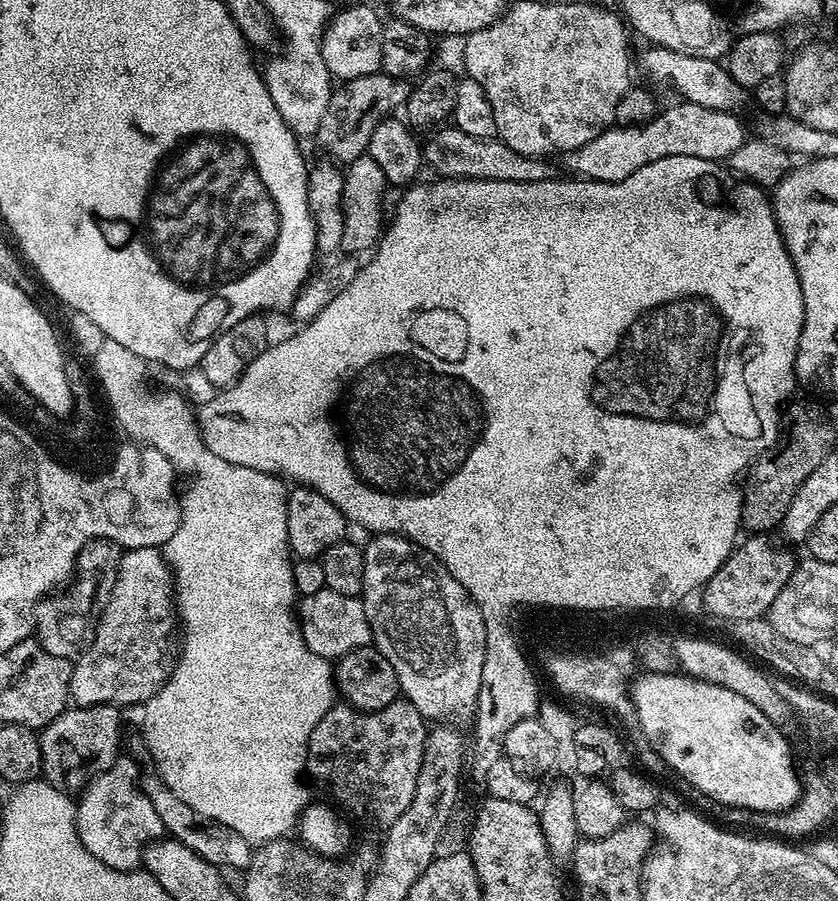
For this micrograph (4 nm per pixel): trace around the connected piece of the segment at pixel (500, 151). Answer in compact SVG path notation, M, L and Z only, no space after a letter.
M454 126L441 127L433 136L436 137L426 144L426 164L436 171L437 177L450 180L497 180L519 184L553 179L554 172L547 159L518 154L518 150L510 150L510 146L506 146L498 138L470 138L470 134L462 134L462 130Z

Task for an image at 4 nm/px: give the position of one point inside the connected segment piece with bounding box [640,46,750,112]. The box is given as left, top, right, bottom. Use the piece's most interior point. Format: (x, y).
(702, 81)

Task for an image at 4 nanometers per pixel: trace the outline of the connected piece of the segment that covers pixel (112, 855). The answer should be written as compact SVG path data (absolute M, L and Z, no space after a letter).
M127 754L121 755L105 772L97 774L79 793L76 829L83 847L90 850L94 858L119 872L139 869L145 846L165 835L162 818L158 818L154 805L144 793L142 771Z

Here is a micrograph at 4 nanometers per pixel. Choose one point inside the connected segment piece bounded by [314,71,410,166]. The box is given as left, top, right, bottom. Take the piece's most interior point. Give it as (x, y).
(356, 106)

